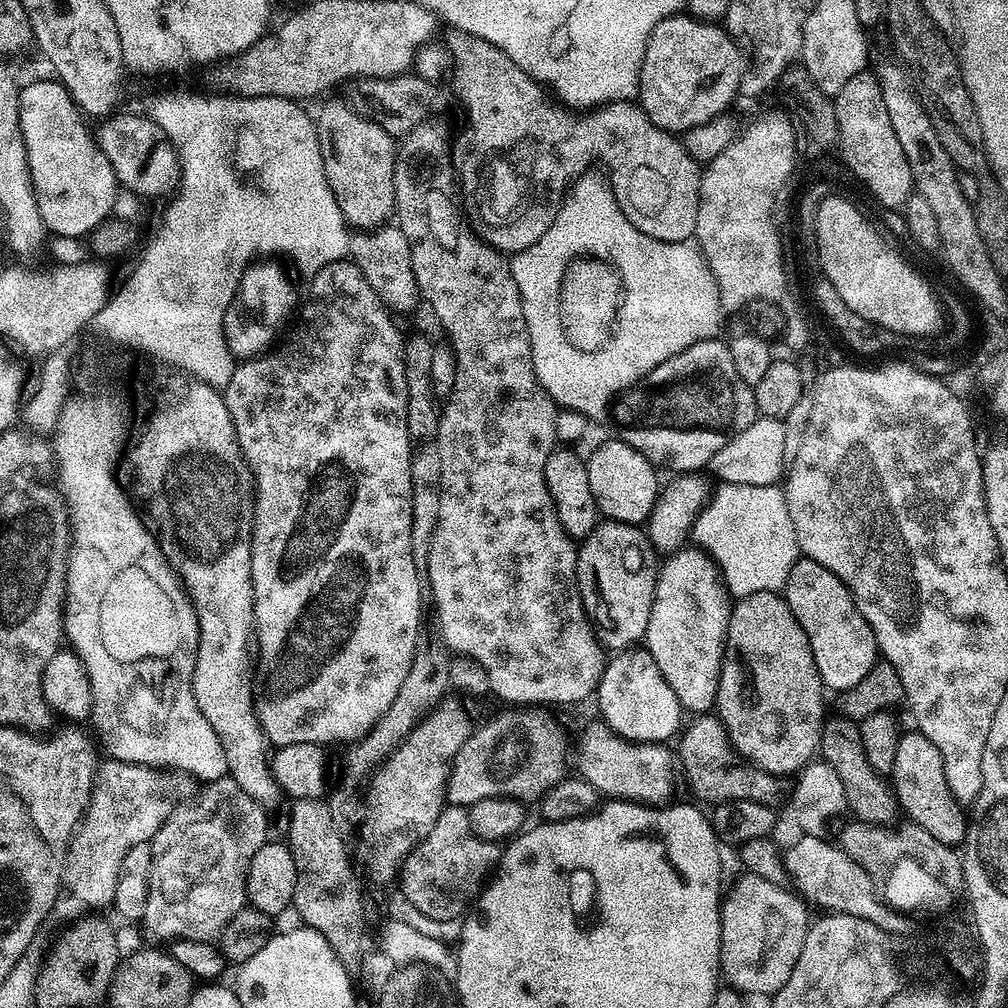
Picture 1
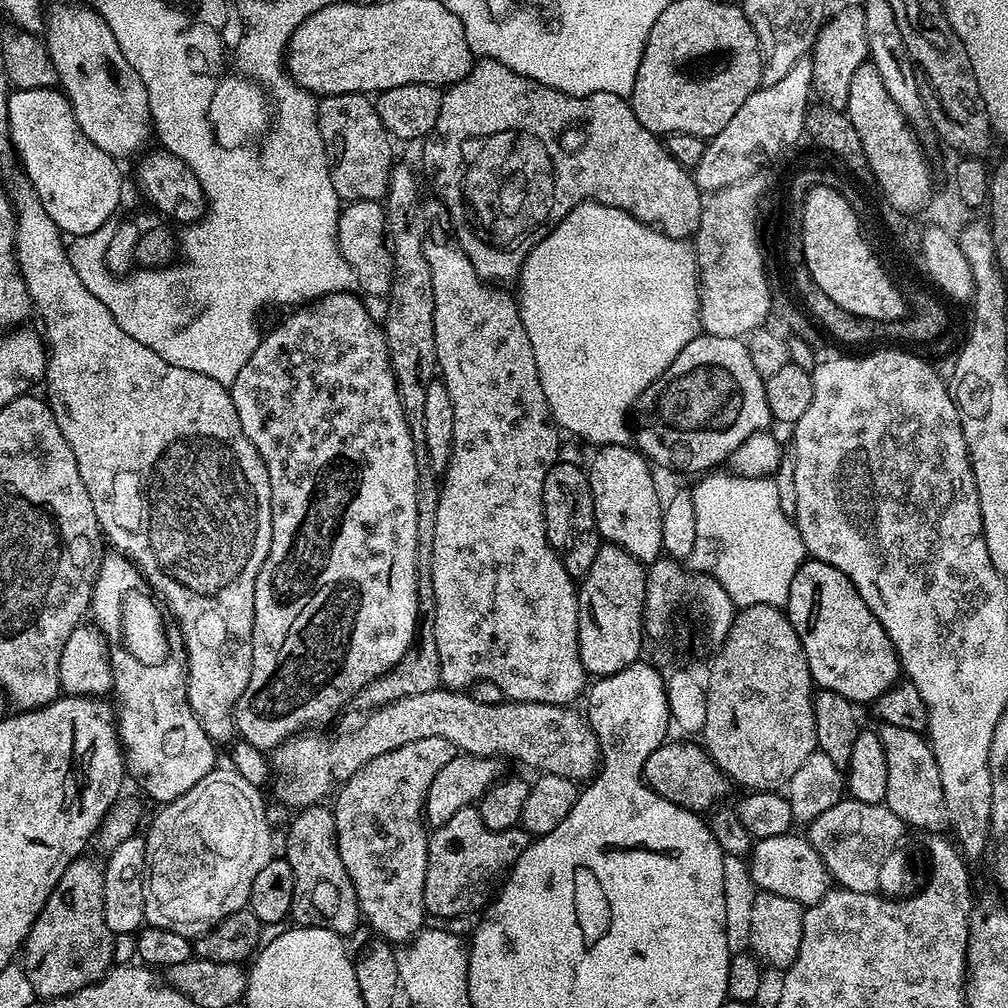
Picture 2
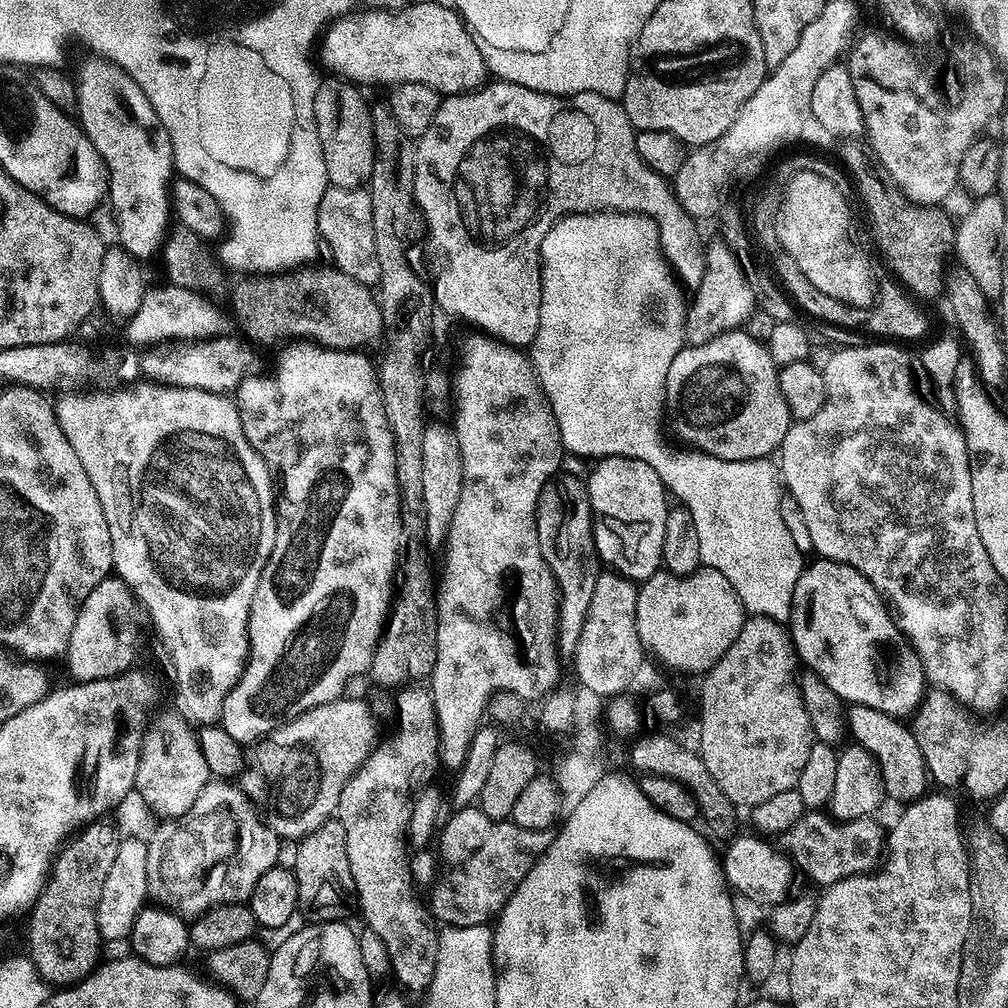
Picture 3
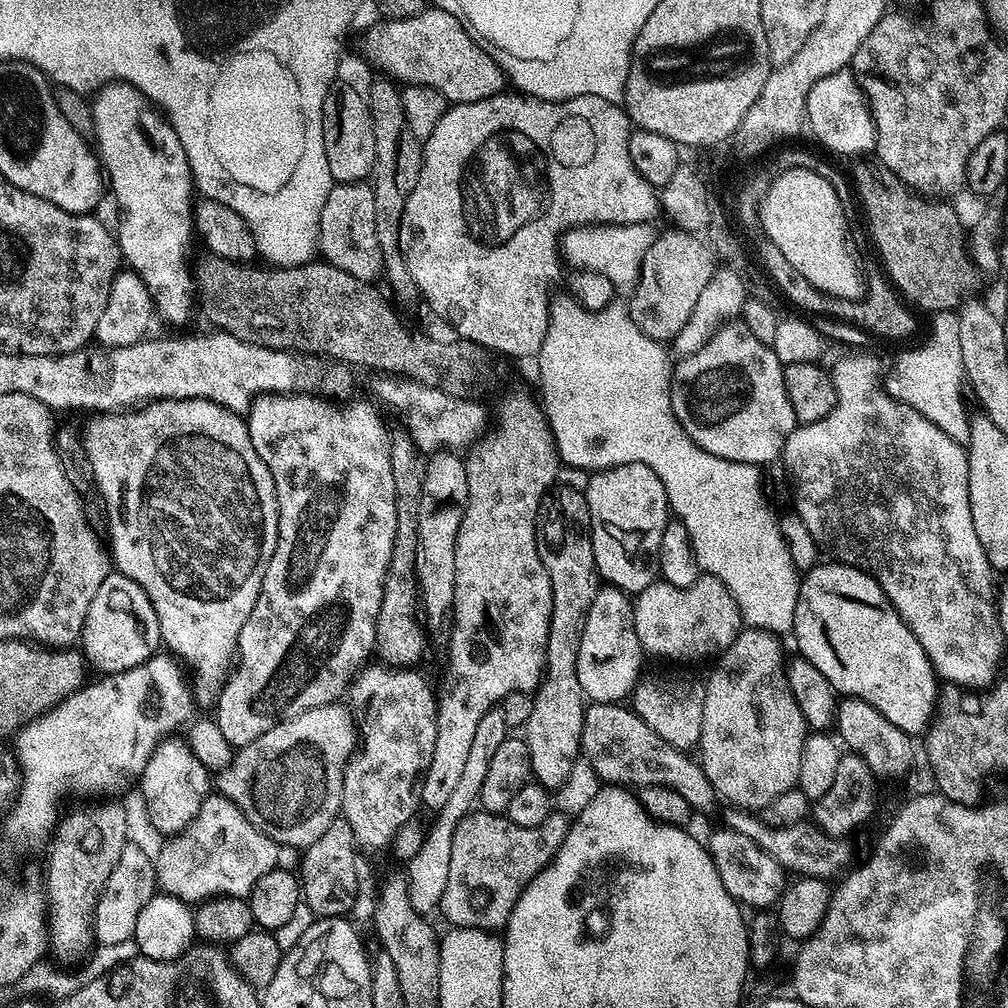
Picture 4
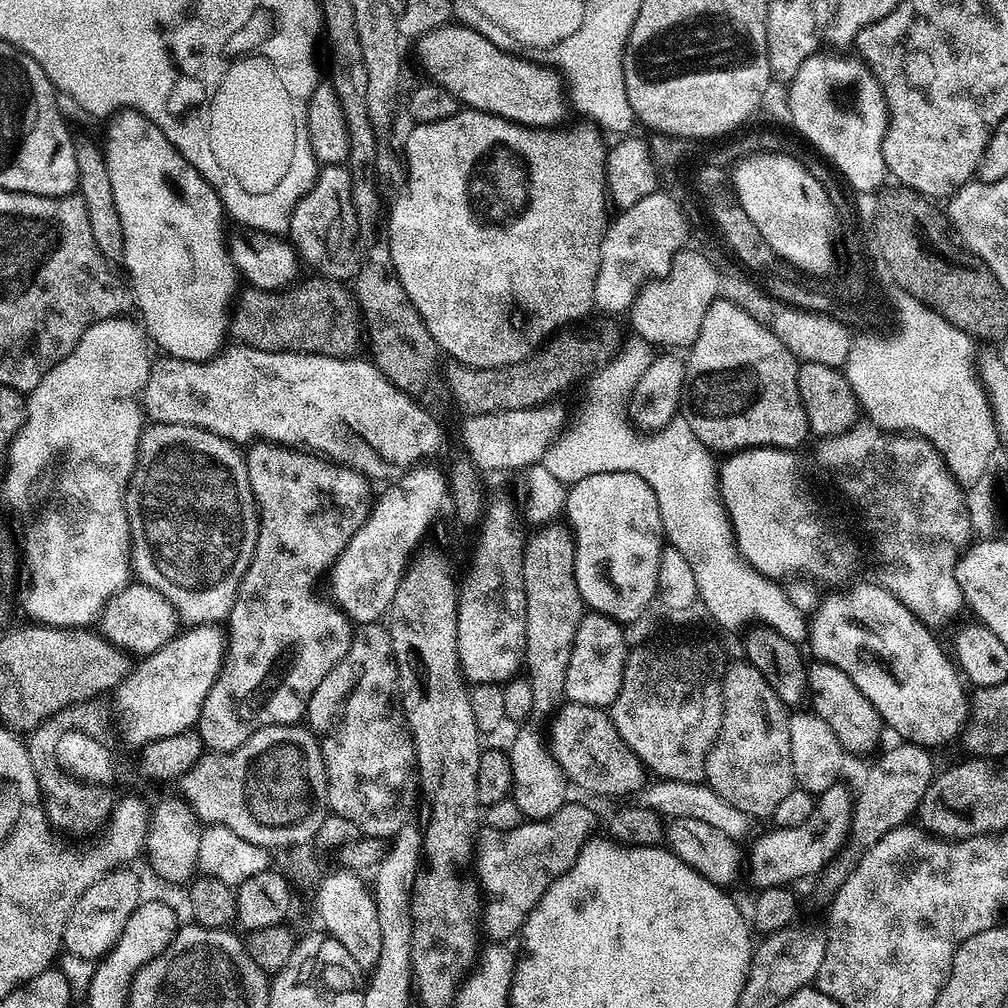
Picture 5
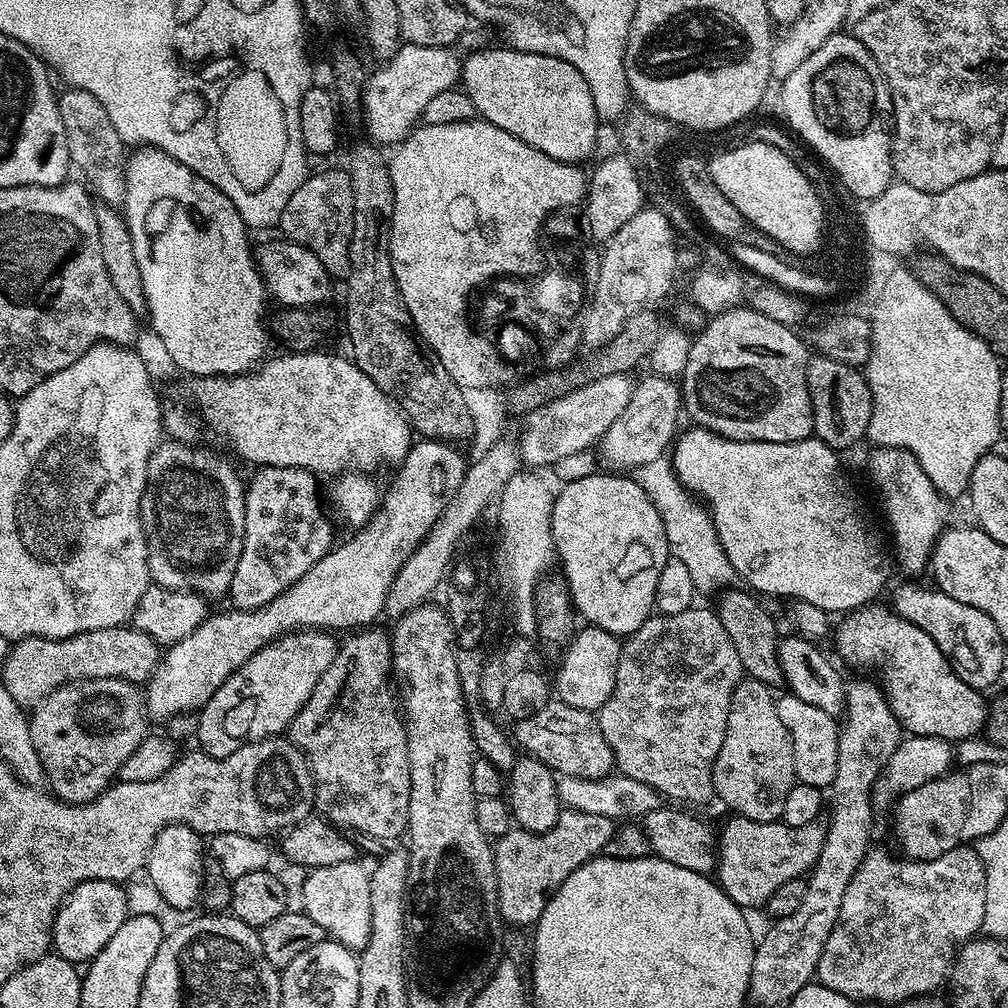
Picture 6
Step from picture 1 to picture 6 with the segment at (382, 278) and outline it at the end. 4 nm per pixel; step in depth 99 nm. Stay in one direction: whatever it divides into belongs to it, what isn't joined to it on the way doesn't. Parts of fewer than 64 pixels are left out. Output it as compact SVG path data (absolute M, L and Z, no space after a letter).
M343 167L332 168L329 172L313 171L307 180L290 194L286 210L282 210L279 231L289 240L304 244L326 266L333 278L347 277L350 270L350 234L352 233L352 183Z

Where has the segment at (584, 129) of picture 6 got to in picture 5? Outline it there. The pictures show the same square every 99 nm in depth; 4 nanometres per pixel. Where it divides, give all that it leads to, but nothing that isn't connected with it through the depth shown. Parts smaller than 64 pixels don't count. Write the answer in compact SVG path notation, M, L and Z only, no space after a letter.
M449 22L430 30L415 41L416 60L431 83L454 94L461 105L489 112L531 128L559 125L566 108L566 85L553 68L523 60L512 52L494 46L473 28Z

